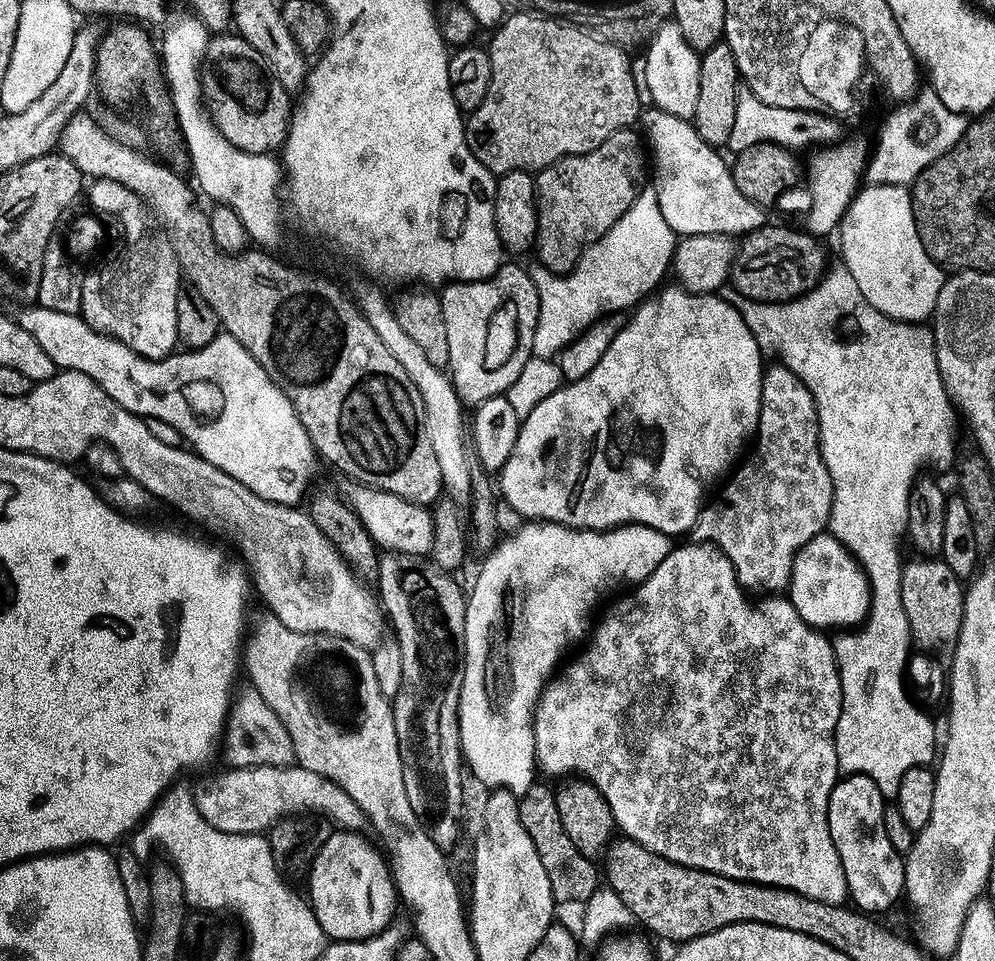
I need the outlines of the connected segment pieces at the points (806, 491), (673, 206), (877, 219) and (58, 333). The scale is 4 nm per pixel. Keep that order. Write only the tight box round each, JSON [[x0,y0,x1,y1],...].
[[690,362,832,594],[642,106,761,238],[839,184,946,322],[18,306,135,390]]

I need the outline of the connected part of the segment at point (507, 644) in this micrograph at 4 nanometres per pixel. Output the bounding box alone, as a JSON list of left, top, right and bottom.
[464,522,674,701]

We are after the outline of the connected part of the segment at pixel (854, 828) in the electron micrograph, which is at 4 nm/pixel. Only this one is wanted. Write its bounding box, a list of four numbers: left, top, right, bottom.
[828,774,904,914]

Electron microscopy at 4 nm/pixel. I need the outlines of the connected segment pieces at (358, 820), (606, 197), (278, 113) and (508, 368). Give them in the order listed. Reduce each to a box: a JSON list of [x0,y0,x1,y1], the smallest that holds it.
[[194,766,366,834],[534,128,646,274],[200,34,290,156],[439,264,540,406]]

